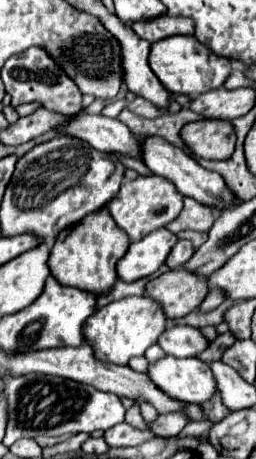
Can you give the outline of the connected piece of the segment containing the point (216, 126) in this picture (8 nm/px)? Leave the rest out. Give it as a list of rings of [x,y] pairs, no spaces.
[[[198,120],[180,130],[186,150],[196,158],[228,160],[232,156],[236,138],[230,122],[224,120]]]

